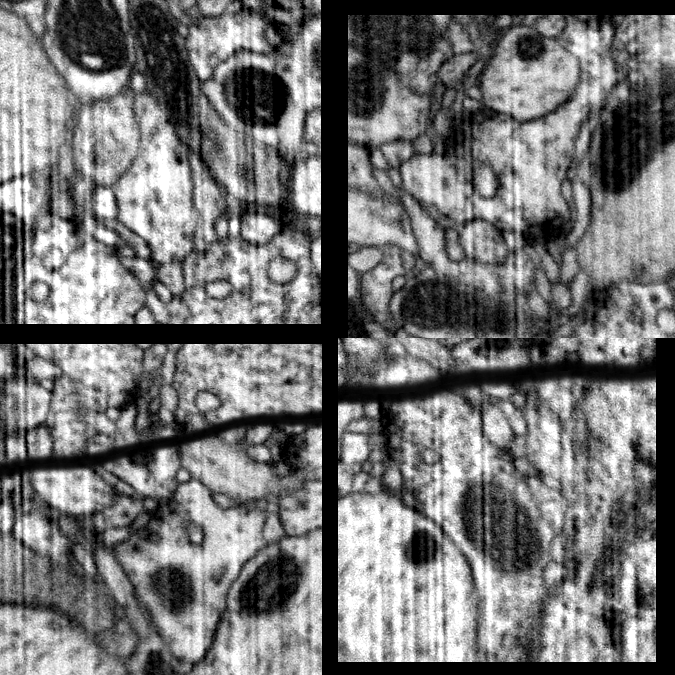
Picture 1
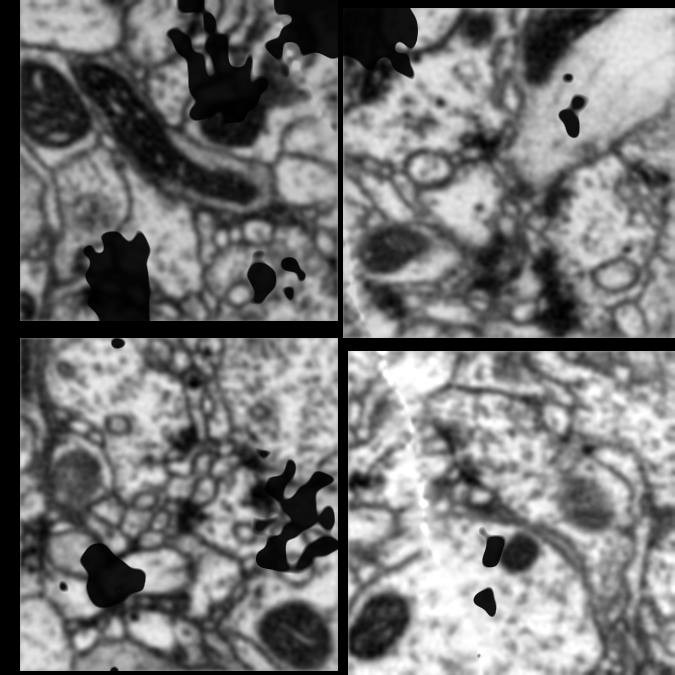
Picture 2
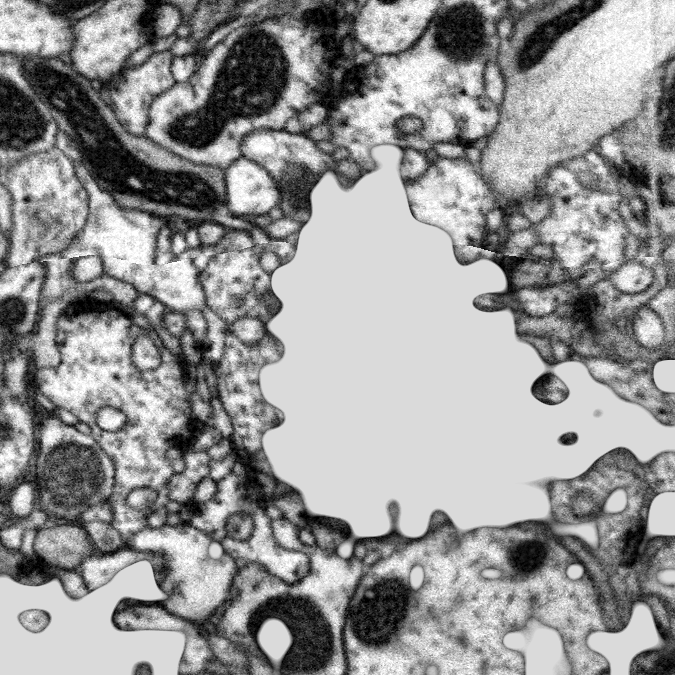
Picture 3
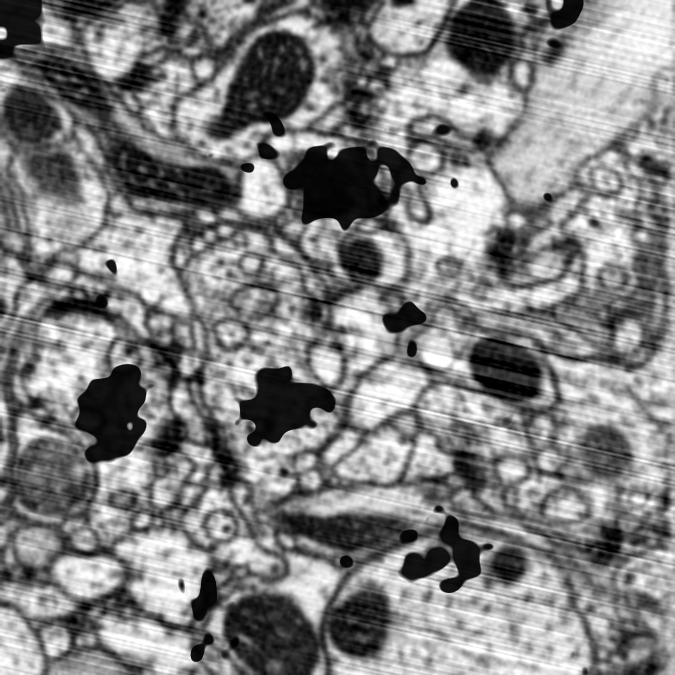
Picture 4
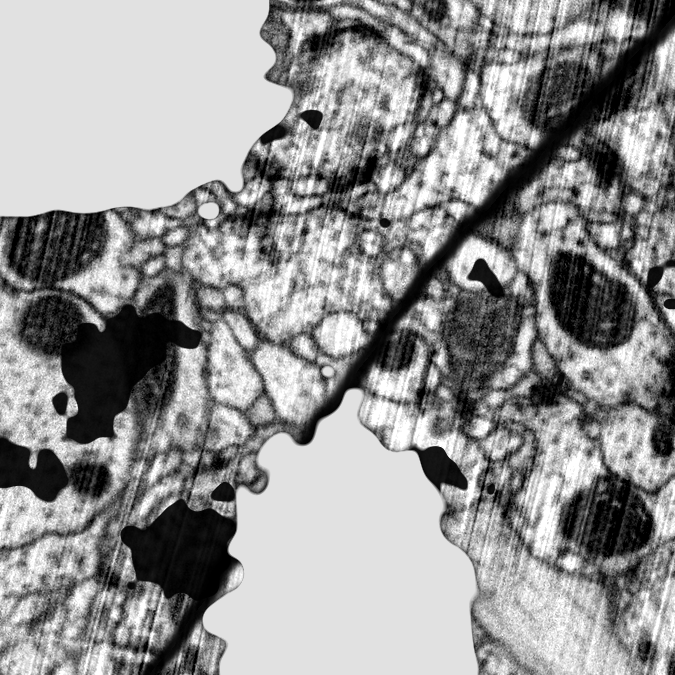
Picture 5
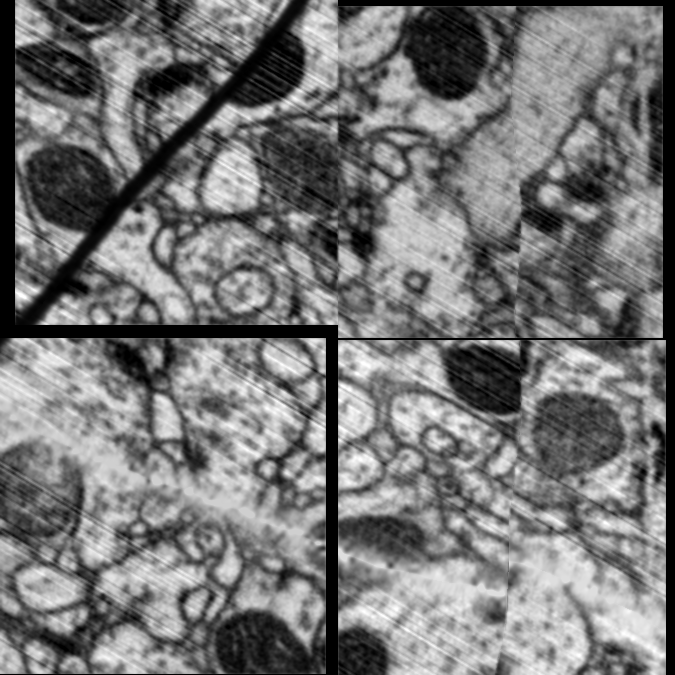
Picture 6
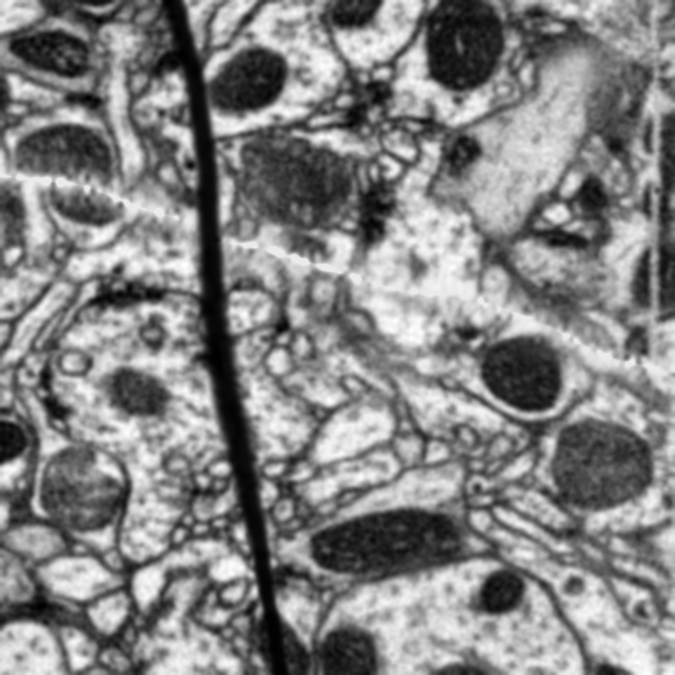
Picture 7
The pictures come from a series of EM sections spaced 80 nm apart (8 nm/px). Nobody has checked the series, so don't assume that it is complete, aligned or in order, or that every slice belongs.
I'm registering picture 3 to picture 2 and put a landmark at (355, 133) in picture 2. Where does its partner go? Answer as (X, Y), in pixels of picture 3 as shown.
(335, 135)

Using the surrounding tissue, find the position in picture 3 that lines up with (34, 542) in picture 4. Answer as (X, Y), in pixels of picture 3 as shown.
(53, 542)

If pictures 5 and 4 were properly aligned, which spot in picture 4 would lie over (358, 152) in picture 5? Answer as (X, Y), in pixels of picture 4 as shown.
(141, 360)

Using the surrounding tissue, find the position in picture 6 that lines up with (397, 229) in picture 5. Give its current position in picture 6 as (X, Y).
(198, 300)

